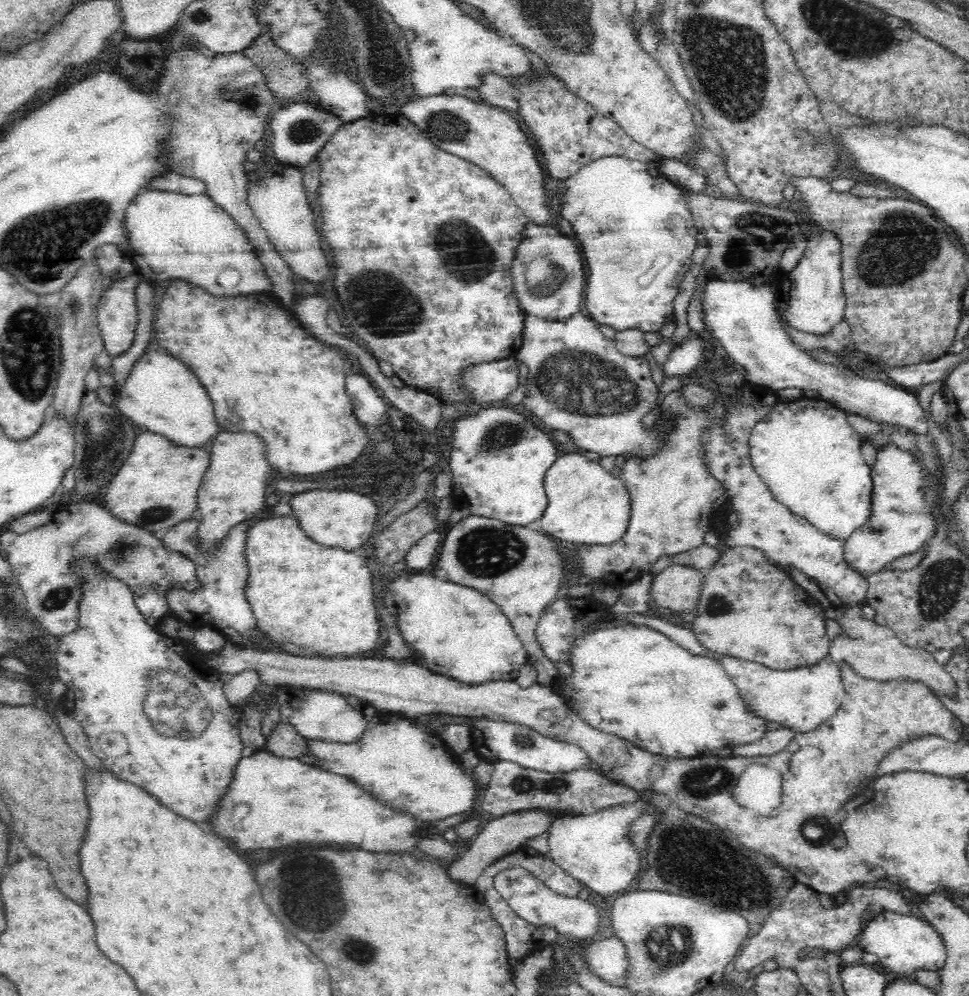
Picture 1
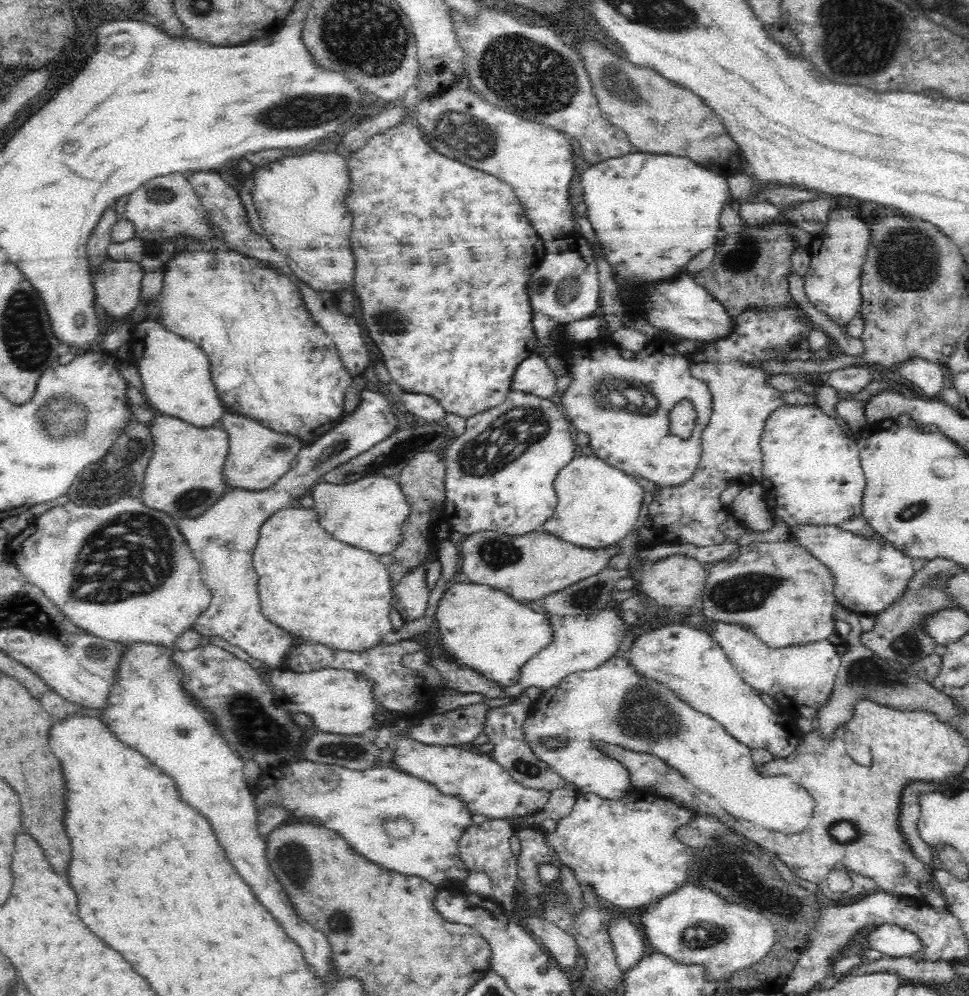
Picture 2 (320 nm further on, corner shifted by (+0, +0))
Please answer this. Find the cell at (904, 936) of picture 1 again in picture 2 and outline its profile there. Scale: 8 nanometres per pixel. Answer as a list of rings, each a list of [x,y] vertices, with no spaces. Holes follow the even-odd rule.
[[[894,924],[877,925],[866,938],[872,949],[885,956],[910,957],[914,960],[925,957],[920,939],[916,934]]]

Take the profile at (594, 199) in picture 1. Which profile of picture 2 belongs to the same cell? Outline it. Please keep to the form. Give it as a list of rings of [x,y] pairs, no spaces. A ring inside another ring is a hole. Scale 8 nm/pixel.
[[[648,152],[626,154],[626,156],[620,156],[620,158],[614,158],[614,160],[606,160],[606,162],[600,162],[596,166],[588,168],[586,172],[581,173],[580,178],[582,178],[581,184],[582,188],[584,188],[584,200],[586,200],[586,206],[588,206],[588,220],[592,222],[592,226],[596,230],[596,236],[600,240],[600,246],[602,246],[604,256],[612,264],[612,272],[614,272],[619,292],[623,296],[624,305],[626,305],[626,315],[630,316],[630,318],[646,318],[646,313],[637,304],[637,302],[640,302],[640,296],[642,296],[646,284],[654,284],[654,282],[662,282],[662,280],[672,280],[672,276],[676,276],[678,272],[684,273],[682,270],[686,268],[686,264],[700,254],[700,252],[706,250],[706,248],[716,247],[719,238],[722,236],[720,230],[723,230],[722,226],[720,226],[720,214],[726,211],[724,204],[730,198],[734,199],[732,193],[730,193],[726,176],[713,173],[702,165],[696,166],[696,163],[692,162],[692,159],[676,155],[657,155],[648,154]]]

